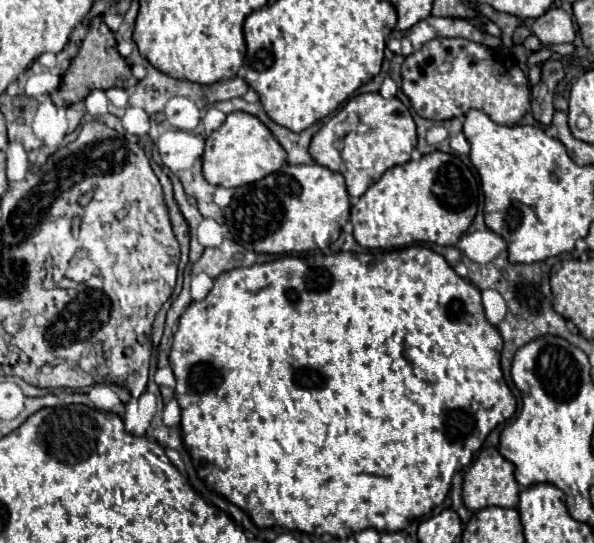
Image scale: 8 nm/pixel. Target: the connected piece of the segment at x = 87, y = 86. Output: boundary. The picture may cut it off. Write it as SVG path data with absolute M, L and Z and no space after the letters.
M100 16L90 22L90 32L82 40L82 46L80 46L78 54L72 58L70 68L62 76L62 84L58 86L56 92L50 94L50 98L52 98L52 102L56 106L76 104L76 102L84 100L90 94L90 90L94 90L94 88L108 90L108 88L116 88L118 86L118 88L128 90L128 88L136 86L136 78L132 76L128 62L116 50L114 33L109 28L106 28L106 30L104 28L106 28L106 24L104 24L104 20Z

